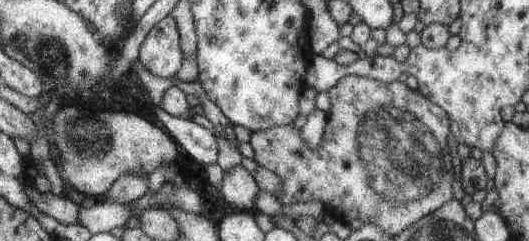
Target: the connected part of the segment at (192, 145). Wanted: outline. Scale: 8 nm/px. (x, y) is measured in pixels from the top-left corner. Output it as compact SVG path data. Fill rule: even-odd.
M157 105L151 108L165 125L169 135L173 135L177 143L181 143L183 151L191 156L193 161L204 166L217 162L219 146L217 137L211 130L199 126L192 120L175 117Z

